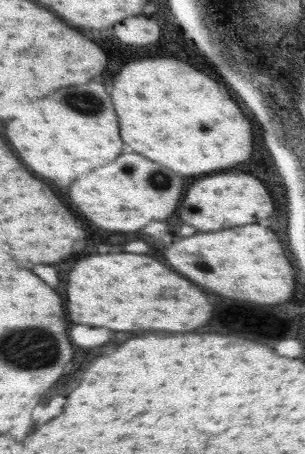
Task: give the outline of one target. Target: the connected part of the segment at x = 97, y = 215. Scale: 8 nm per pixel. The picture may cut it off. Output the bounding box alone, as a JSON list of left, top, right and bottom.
[67,152,181,232]

